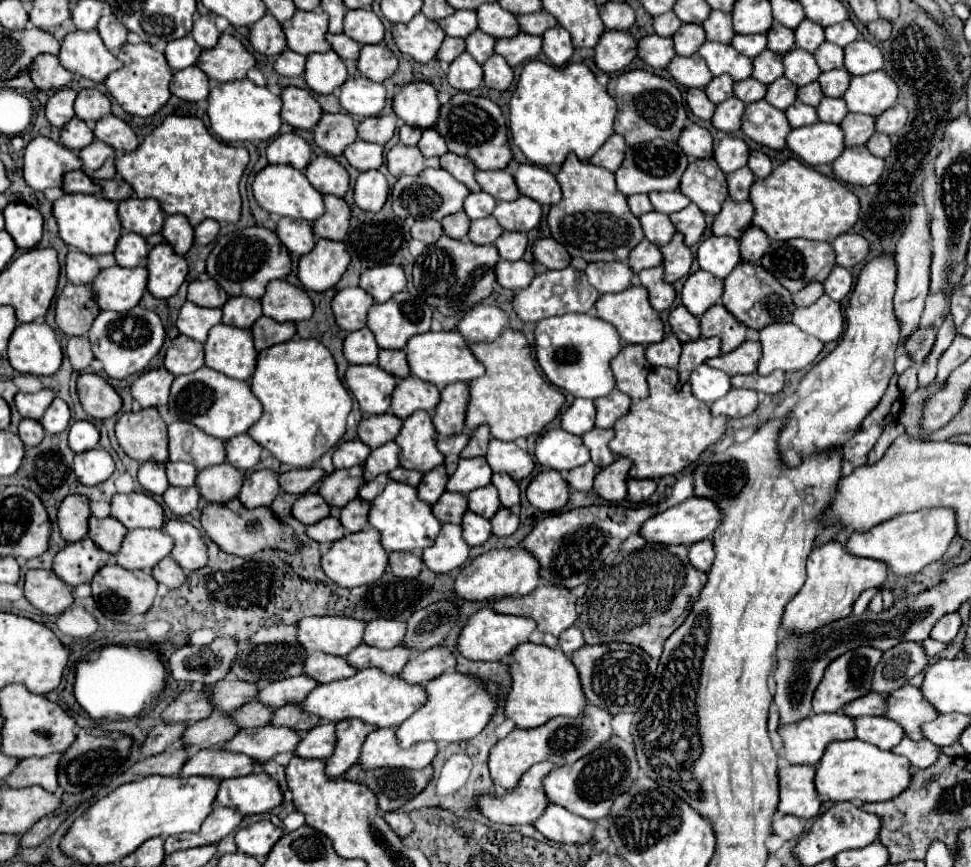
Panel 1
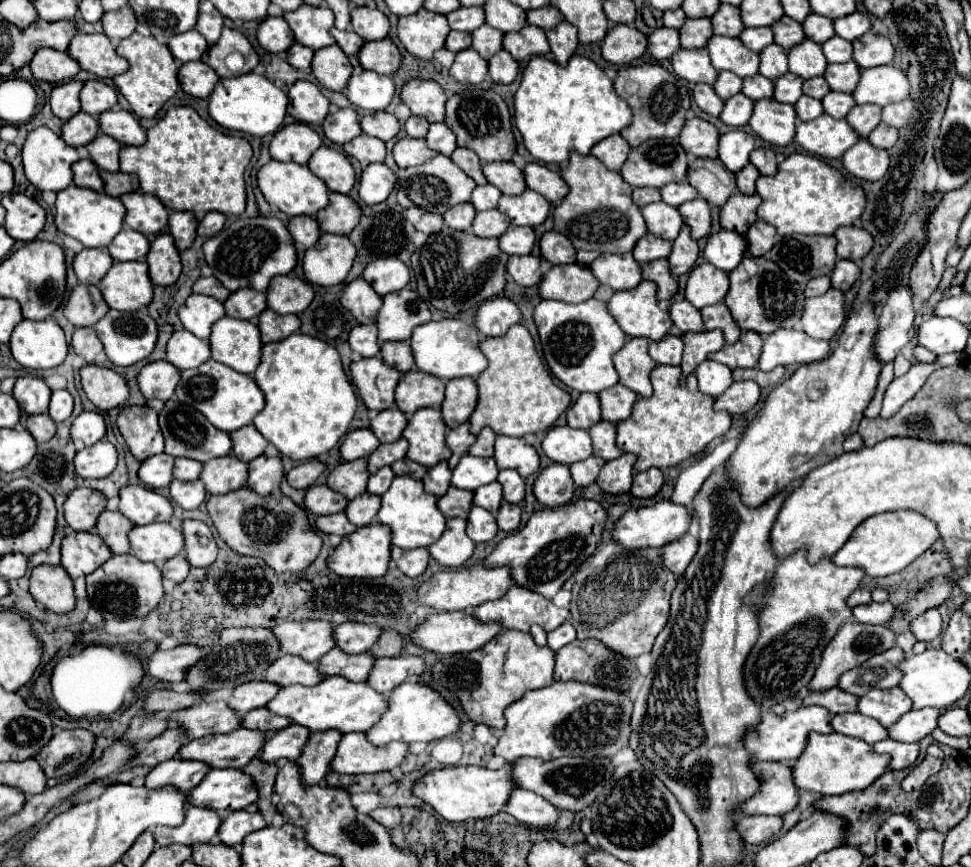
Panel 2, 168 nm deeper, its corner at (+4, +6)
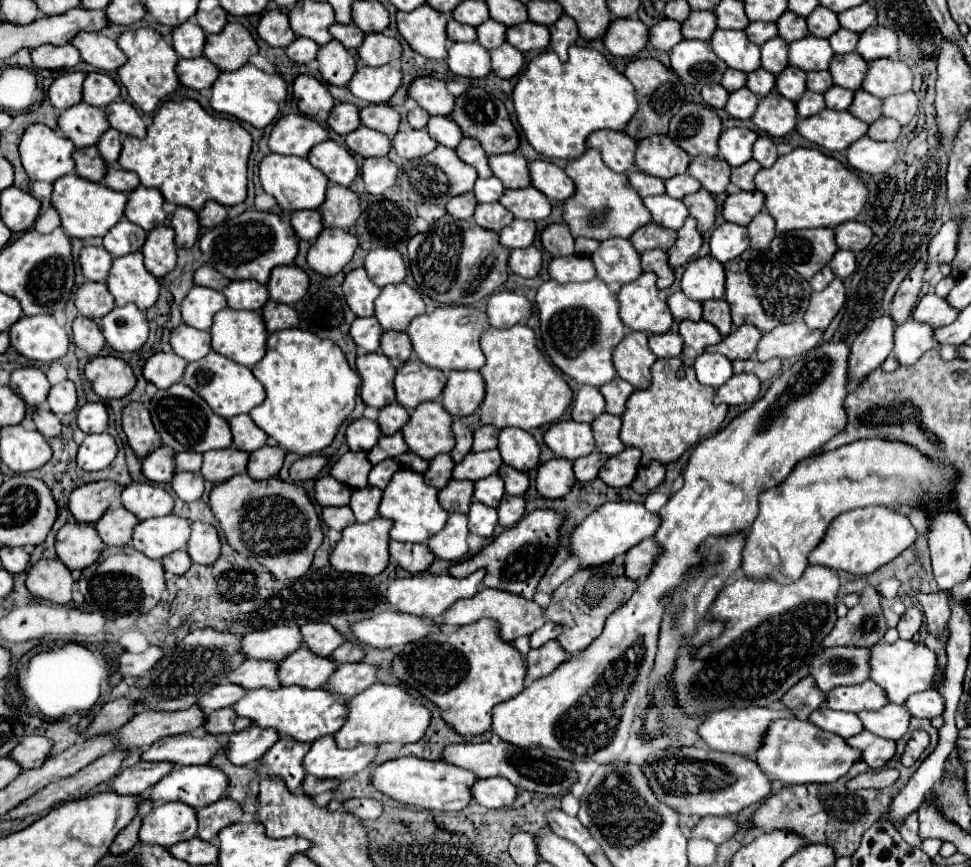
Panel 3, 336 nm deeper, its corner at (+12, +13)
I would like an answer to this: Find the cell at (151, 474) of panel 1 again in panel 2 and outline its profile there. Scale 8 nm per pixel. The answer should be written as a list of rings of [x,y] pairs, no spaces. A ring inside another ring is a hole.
[[[162,452],[162,454],[150,456],[148,460],[144,460],[138,476],[148,488],[160,490],[160,488],[166,488],[172,482],[172,478],[174,478],[172,466],[174,466],[174,456],[168,456],[168,454]]]

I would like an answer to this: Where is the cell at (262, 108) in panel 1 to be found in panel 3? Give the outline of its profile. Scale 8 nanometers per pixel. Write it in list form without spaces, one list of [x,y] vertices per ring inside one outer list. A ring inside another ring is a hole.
[[[246,63],[244,67],[230,71],[230,73],[220,73],[216,83],[212,85],[212,97],[210,97],[210,107],[218,113],[232,115],[240,121],[250,123],[252,127],[264,129],[270,125],[276,115],[278,115],[278,103],[286,99],[286,81],[280,75],[268,75],[254,67],[252,63]]]

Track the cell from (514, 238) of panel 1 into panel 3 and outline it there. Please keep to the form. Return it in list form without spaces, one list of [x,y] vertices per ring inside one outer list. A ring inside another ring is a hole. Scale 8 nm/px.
[[[514,219],[504,231],[500,231],[500,243],[508,249],[522,249],[530,247],[536,237],[536,225],[534,221],[524,221],[524,219]]]

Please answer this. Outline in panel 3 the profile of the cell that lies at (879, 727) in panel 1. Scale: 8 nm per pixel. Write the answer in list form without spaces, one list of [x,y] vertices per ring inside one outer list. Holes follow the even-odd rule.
[[[820,707],[818,711],[814,711],[810,715],[810,721],[814,725],[818,725],[820,729],[836,733],[836,735],[840,735],[844,739],[848,739],[852,735],[858,735],[864,729],[864,725],[860,723],[860,719],[858,719],[856,713],[832,711],[832,709],[824,709],[824,707]]]

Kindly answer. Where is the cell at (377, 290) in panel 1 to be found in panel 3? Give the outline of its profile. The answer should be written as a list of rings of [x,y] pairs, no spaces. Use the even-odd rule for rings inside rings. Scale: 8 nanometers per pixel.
[[[386,247],[370,251],[364,261],[364,269],[378,287],[386,287],[390,283],[402,283],[406,277],[402,255],[396,249]]]

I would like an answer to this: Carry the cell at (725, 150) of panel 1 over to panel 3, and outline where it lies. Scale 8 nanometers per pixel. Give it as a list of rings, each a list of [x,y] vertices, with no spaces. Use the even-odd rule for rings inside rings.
[[[732,127],[724,129],[720,135],[720,155],[730,163],[730,167],[744,165],[752,159],[752,143],[758,135],[746,127]]]

